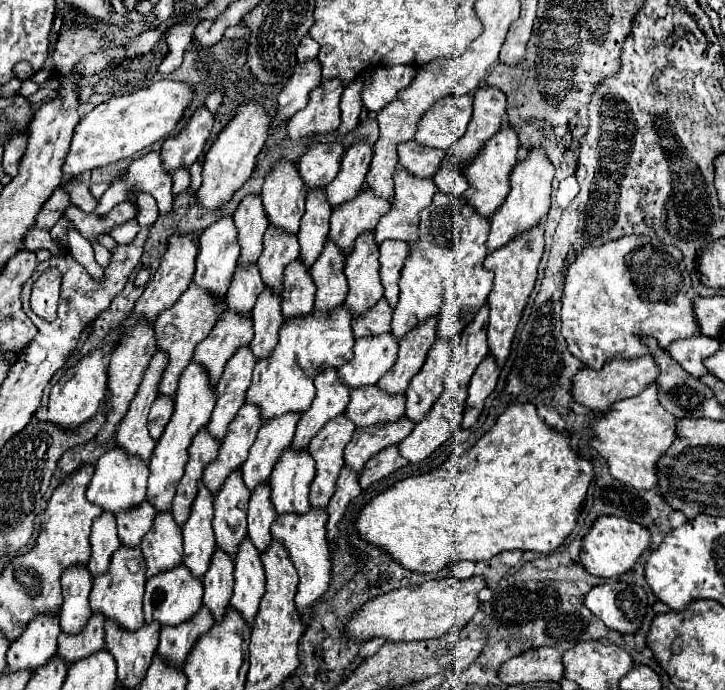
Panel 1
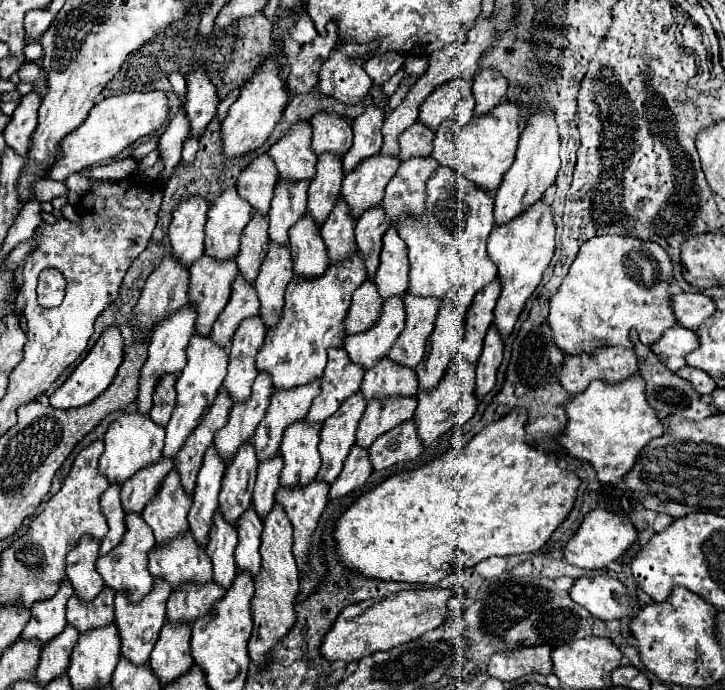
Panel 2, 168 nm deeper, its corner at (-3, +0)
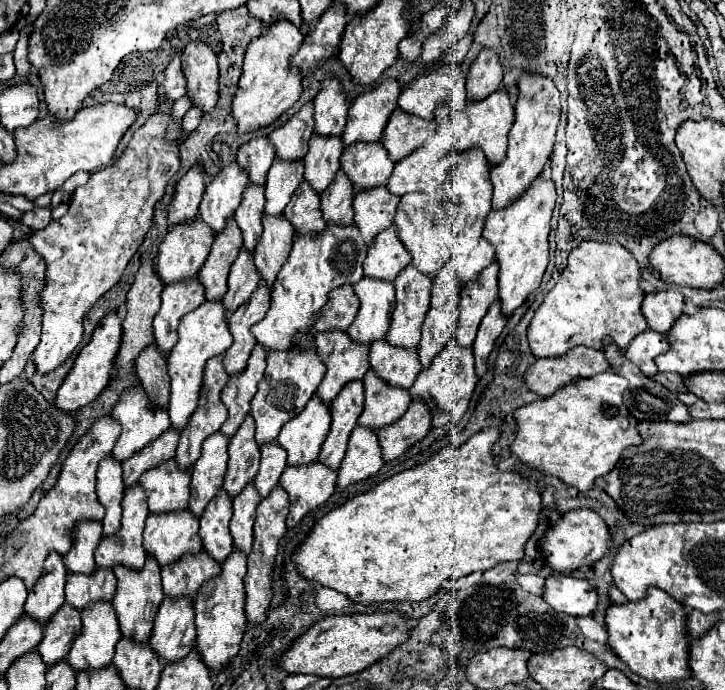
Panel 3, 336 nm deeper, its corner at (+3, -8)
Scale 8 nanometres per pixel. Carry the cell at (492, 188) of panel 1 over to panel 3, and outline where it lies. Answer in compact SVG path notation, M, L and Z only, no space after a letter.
M500 88L498 92L494 92L492 96L488 96L484 100L466 102L466 106L462 110L452 110L448 116L446 116L446 104L440 104L434 114L436 114L438 130L436 130L434 138L430 138L426 142L426 148L430 152L434 152L438 156L446 156L448 152L454 152L454 150L468 150L468 148L480 146L490 164L498 164L500 160L504 160L506 138L514 124L514 108L512 108L510 96L504 88Z

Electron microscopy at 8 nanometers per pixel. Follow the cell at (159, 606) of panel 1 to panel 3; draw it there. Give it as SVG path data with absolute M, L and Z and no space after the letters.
M190 508L184 512L168 512L168 516L148 516L144 530L144 550L154 556L160 566L176 562L184 554L202 552L198 536L200 522Z

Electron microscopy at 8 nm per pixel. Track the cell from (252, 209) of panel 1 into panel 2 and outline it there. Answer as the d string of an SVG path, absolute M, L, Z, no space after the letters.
M268 154L258 156L252 164L240 174L238 180L238 194L252 206L254 212L260 216L268 216L270 200L274 196L278 172Z

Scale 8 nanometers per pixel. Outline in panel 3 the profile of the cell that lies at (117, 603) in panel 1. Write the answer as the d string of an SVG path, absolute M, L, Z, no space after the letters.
M136 484L136 488L126 488L122 502L122 526L116 536L106 536L100 540L96 548L96 566L114 568L124 564L128 568L144 566L144 548L142 548L142 532L144 520L150 514L148 504L144 504L144 488Z

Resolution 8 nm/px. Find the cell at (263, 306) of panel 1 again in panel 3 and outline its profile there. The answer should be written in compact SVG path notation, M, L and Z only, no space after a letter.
M264 216L264 232L254 248L254 258L256 268L268 286L274 286L280 266L288 256L292 238L294 230L290 228L290 220L286 220L286 216Z

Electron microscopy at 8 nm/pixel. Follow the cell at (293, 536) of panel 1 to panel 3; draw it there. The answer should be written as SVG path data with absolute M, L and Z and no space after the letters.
M316 460L316 464L304 464L304 468L284 468L280 478L280 486L290 496L290 514L286 524L292 528L300 522L304 514L324 504L336 490L338 470L324 468Z

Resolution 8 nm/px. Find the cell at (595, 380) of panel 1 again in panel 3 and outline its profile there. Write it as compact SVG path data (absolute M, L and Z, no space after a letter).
M576 346L564 356L536 358L528 368L528 374L524 374L524 380L528 390L540 396L552 396L560 386L576 378L588 378L606 370L610 370L610 364L604 362L602 350Z

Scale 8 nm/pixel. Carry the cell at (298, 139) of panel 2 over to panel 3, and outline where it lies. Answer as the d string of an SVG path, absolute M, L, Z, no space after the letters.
M308 102L284 126L276 128L268 136L276 148L276 156L284 160L298 160L306 156L308 140L314 132L312 116L314 116L314 102Z

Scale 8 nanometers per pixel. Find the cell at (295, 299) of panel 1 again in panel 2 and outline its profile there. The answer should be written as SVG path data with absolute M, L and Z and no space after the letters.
M304 216L298 224L294 224L294 228L290 228L288 246L292 252L296 276L304 276L304 280L314 280L322 276L322 272L328 268L328 254L320 238L320 228L308 216Z

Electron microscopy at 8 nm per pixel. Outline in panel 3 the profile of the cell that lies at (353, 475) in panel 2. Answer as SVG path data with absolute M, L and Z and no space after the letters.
M354 428L348 440L346 456L338 470L338 488L346 488L358 480L376 474L384 466L376 432L370 428Z

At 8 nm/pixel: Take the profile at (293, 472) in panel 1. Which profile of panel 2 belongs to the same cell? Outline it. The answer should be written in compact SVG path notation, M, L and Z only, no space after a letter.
M306 420L286 428L280 446L280 456L284 458L284 468L280 472L282 488L302 488L312 484L320 470L318 454L318 434L322 424L308 426Z

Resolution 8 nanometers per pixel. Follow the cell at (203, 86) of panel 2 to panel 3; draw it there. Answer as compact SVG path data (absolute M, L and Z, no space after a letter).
M194 40L184 48L182 70L194 106L210 112L218 102L218 56L208 42Z

